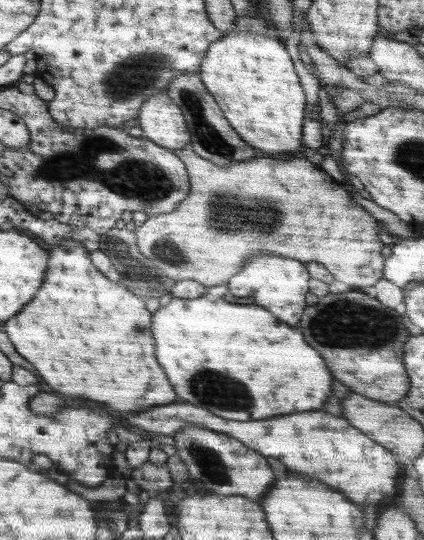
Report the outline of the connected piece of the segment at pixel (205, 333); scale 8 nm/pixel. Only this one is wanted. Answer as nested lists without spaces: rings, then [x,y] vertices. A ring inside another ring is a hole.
[[[224,285],[208,289],[208,295],[197,297],[196,299],[178,299],[172,298],[166,307],[160,306],[156,311],[156,341],[160,341],[160,365],[168,369],[168,377],[176,381],[176,393],[180,393],[182,399],[186,399],[192,405],[202,405],[210,413],[222,417],[222,419],[232,419],[232,421],[256,421],[256,419],[266,419],[266,417],[276,417],[276,415],[288,415],[294,411],[320,411],[326,399],[332,393],[332,375],[324,363],[324,359],[318,355],[316,349],[312,349],[302,333],[282,321],[278,321],[270,311],[256,304],[238,305],[238,303],[228,303],[224,301],[224,291],[227,291]]]

